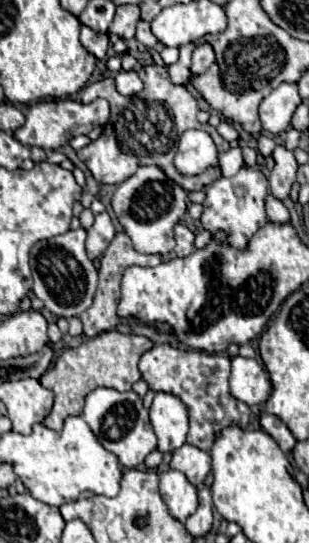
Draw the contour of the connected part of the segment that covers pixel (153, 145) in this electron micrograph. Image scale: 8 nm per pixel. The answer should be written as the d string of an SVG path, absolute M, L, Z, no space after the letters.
M145 65L137 73L143 79L145 89L139 95L135 95L135 97L121 95L115 89L115 81L111 77L101 79L101 81L97 81L93 85L87 85L83 89L81 103L91 103L97 97L107 99L109 105L111 105L111 119L105 125L103 135L97 141L89 143L87 147L79 149L77 155L87 165L87 169L93 173L93 177L99 183L105 183L105 185L119 185L119 183L123 183L141 165L157 165L159 169L163 169L167 173L169 179L177 181L177 185L181 185L185 191L193 191L191 183L181 181L181 175L173 167L173 157L175 157L177 141L179 141L181 133L187 131L187 129L203 129L203 131L207 131L213 137L219 153L227 151L229 143L217 133L215 127L207 125L207 123L199 123L195 119L195 115L199 111L195 97L187 91L185 85L171 83L167 79L169 75L167 75L165 67Z

